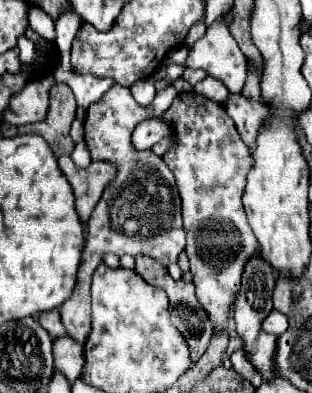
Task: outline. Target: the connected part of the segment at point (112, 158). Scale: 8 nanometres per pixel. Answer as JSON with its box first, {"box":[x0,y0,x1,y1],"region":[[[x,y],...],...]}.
{"box":[59,85,185,343],"region":[[[113,85],[99,101],[95,101],[87,109],[85,143],[87,143],[87,149],[91,153],[91,159],[93,161],[113,163],[117,167],[117,175],[105,187],[97,207],[93,209],[93,213],[91,213],[91,217],[87,221],[87,245],[85,245],[83,261],[81,261],[81,267],[79,267],[79,273],[77,273],[77,285],[73,287],[71,297],[59,309],[61,311],[61,321],[65,323],[67,333],[79,343],[83,343],[87,339],[89,329],[91,329],[91,297],[89,297],[91,275],[97,269],[97,265],[103,263],[103,255],[105,253],[113,253],[117,257],[121,257],[121,255],[133,255],[133,257],[135,255],[147,255],[147,257],[153,257],[161,265],[167,267],[167,265],[175,263],[177,255],[185,249],[185,231],[183,231],[183,223],[181,223],[181,197],[179,197],[179,191],[177,191],[177,185],[175,185],[175,177],[173,177],[171,169],[165,165],[165,161],[161,157],[157,157],[151,149],[145,149],[145,151],[135,149],[133,141],[131,141],[135,125],[145,121],[147,117],[163,115],[171,107],[175,97],[177,97],[177,91],[173,87],[169,87],[165,91],[157,91],[157,95],[155,95],[151,105],[141,107],[137,101],[133,101],[131,91],[127,87]]]}

